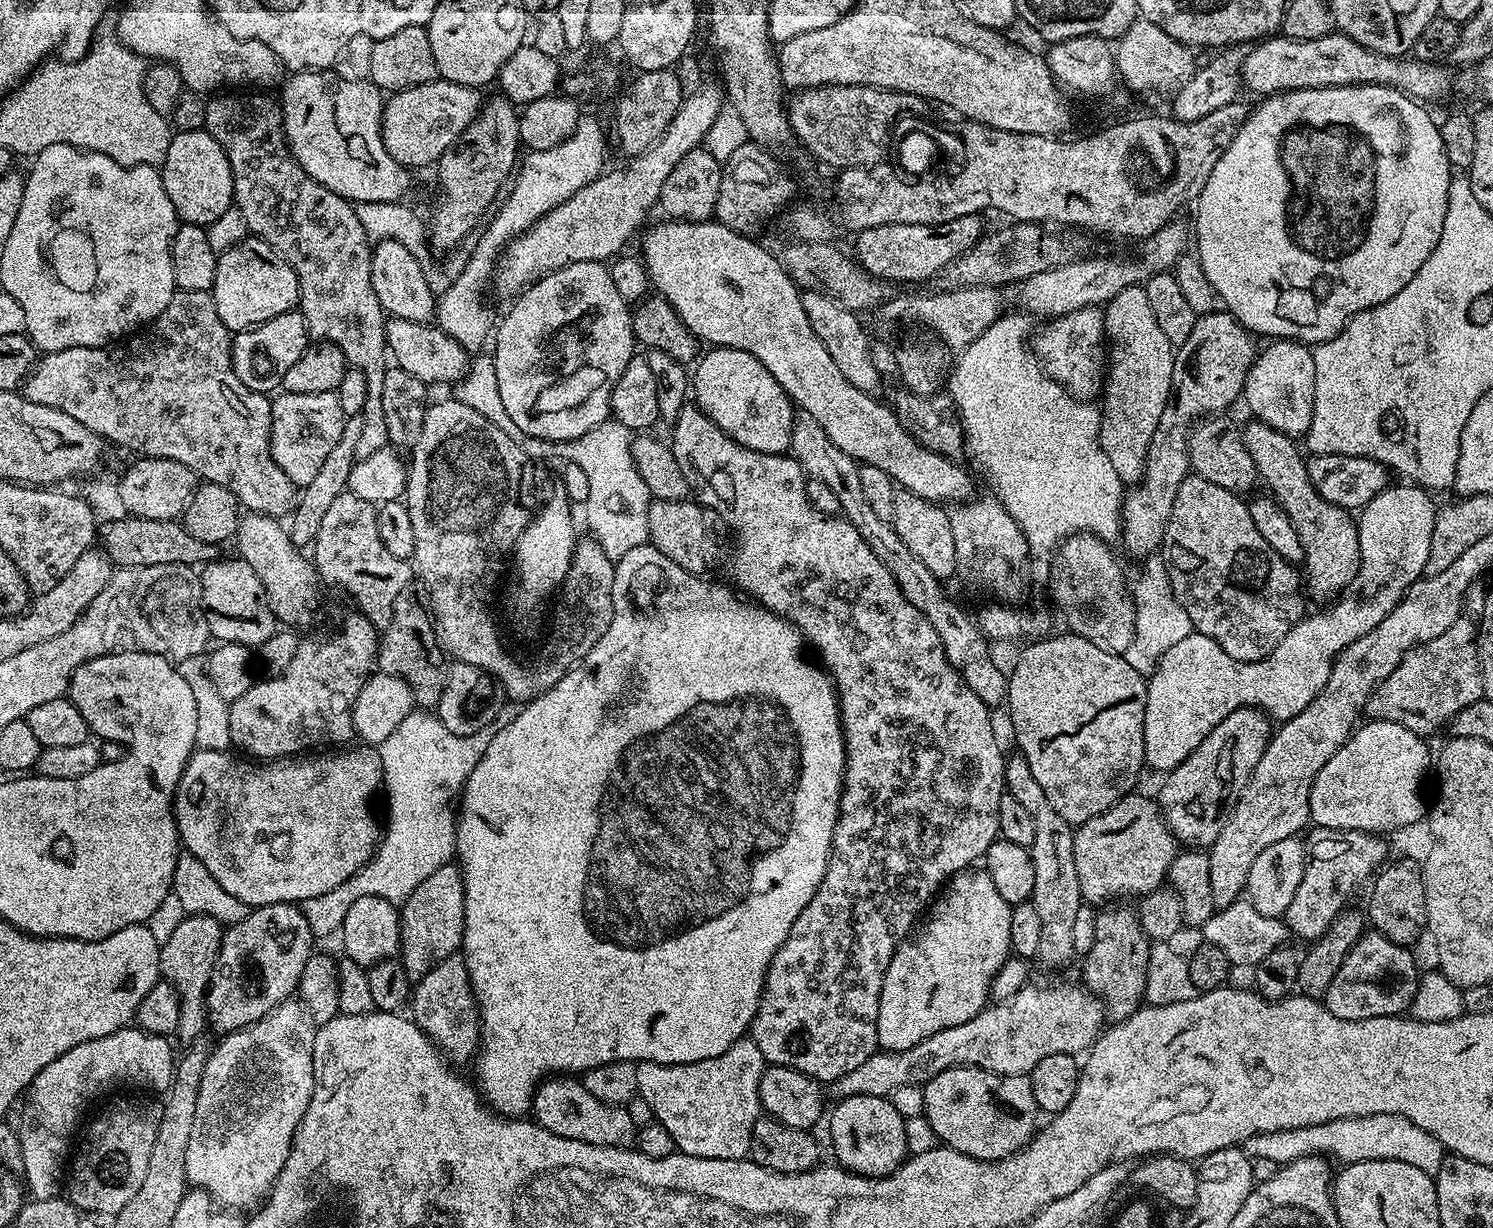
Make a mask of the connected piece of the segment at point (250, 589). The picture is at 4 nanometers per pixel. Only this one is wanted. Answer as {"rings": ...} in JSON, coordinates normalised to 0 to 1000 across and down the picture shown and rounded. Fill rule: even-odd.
{"rings":[[[145,454],[133,463],[135,474],[135,490],[139,514],[145,522],[151,524],[173,526],[186,514],[186,506],[175,477],[175,471],[163,456]]]}

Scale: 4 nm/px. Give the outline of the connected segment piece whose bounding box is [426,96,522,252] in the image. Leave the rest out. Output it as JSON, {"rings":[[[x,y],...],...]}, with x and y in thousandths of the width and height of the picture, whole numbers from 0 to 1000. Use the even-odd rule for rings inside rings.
{"rings":[[[333,79],[322,87],[317,99],[292,133],[293,163],[285,184],[287,200],[291,204],[293,203],[301,205],[306,203],[328,166],[332,162],[333,164],[336,151],[341,147],[345,139],[347,128],[350,124],[348,91],[345,86],[341,84],[340,79]]]}

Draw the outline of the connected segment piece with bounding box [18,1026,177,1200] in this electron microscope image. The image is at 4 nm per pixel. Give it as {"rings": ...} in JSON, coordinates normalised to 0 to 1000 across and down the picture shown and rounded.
{"rings":[[[84,836],[79,838],[76,842],[71,842],[68,845],[63,845],[60,849],[55,849],[44,858],[36,862],[31,871],[28,871],[21,879],[17,892],[15,893],[16,903],[13,906],[13,915],[12,921],[15,930],[15,955],[15,963],[22,977],[30,977],[40,974],[42,962],[44,958],[44,952],[47,948],[46,937],[49,937],[50,929],[52,928],[51,918],[56,909],[56,905],[64,897],[66,893],[75,889],[77,886],[97,886],[99,889],[112,890],[115,883],[115,875],[118,871],[119,861],[115,860],[115,853],[113,844],[104,844],[96,840],[90,836]]]}

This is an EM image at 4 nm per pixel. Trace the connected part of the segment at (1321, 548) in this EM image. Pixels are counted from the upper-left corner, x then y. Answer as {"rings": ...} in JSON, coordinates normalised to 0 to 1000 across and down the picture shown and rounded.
{"rings":[[[834,344],[832,349],[835,366],[837,366],[842,388],[850,397],[847,398],[865,422],[868,434],[871,436],[871,444],[873,445],[872,463],[875,467],[875,481],[876,479],[879,481],[880,488],[887,489],[884,490],[891,489],[897,486],[911,463],[911,431],[909,424],[904,414],[888,409],[888,406],[885,406],[885,402],[880,399],[874,372],[871,372],[871,368],[868,366],[869,359],[866,356],[847,345],[838,344]]]}

